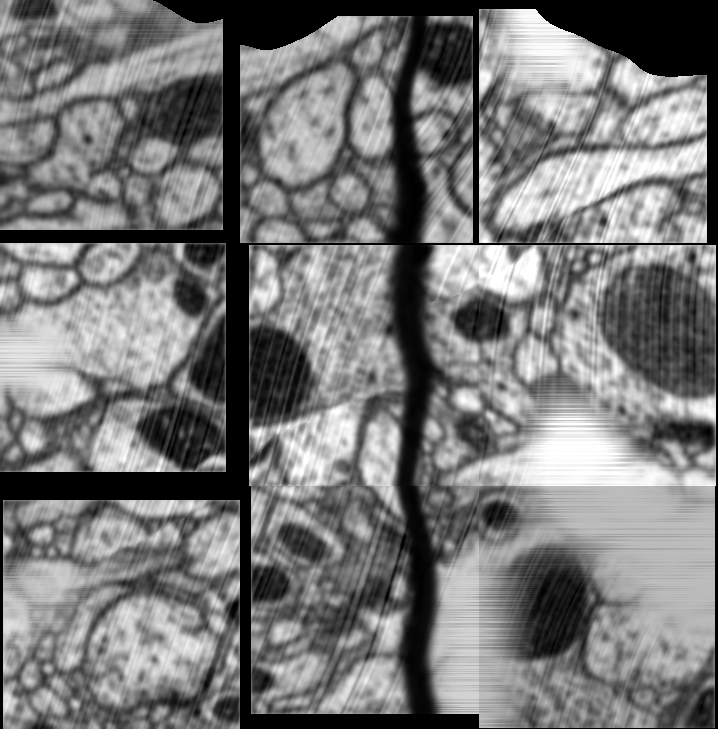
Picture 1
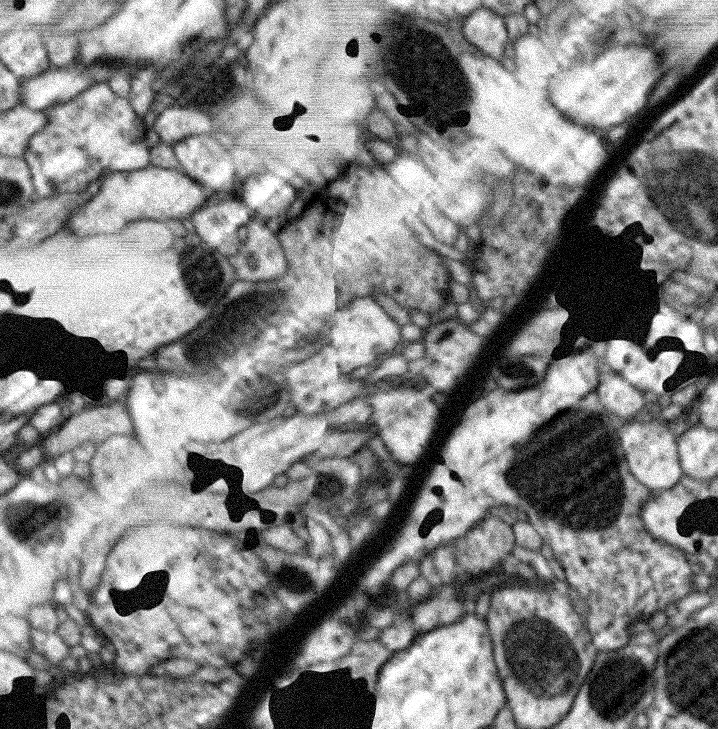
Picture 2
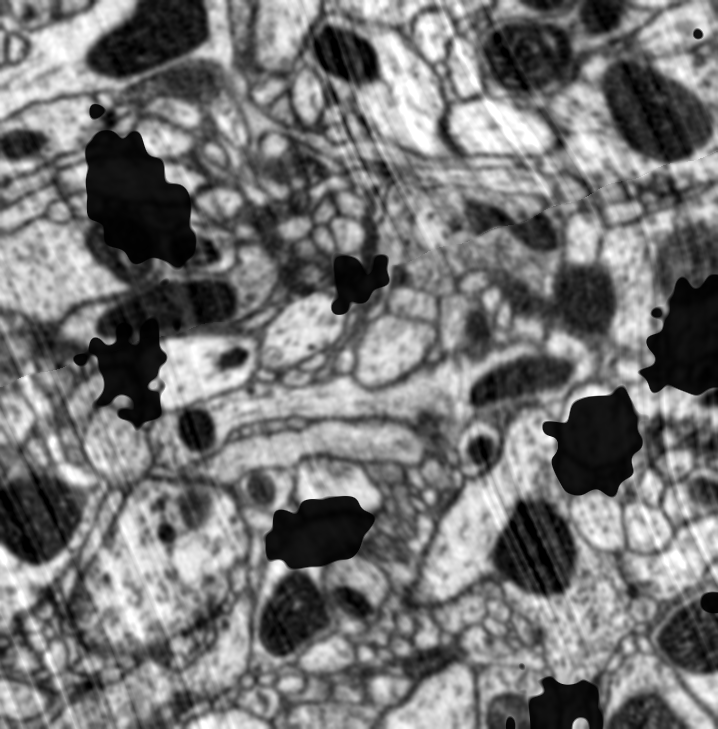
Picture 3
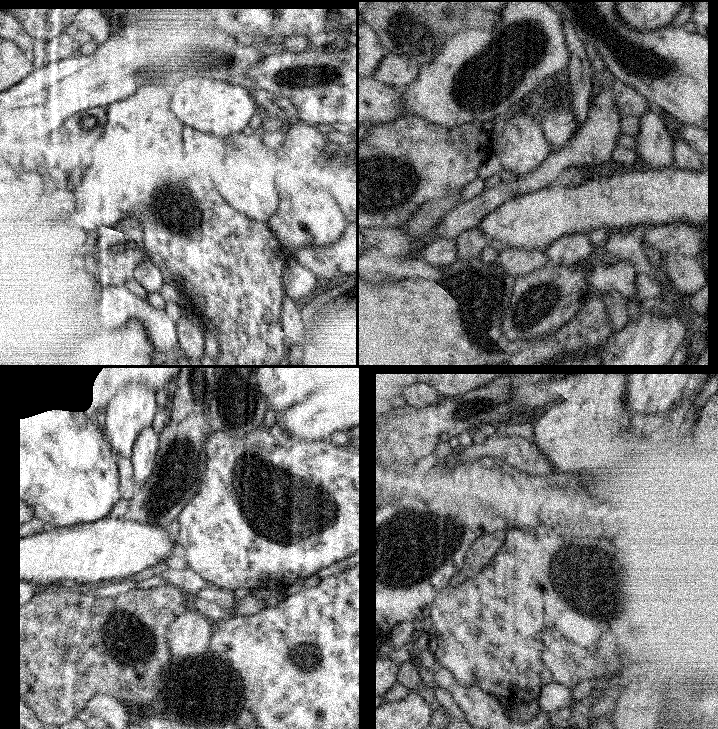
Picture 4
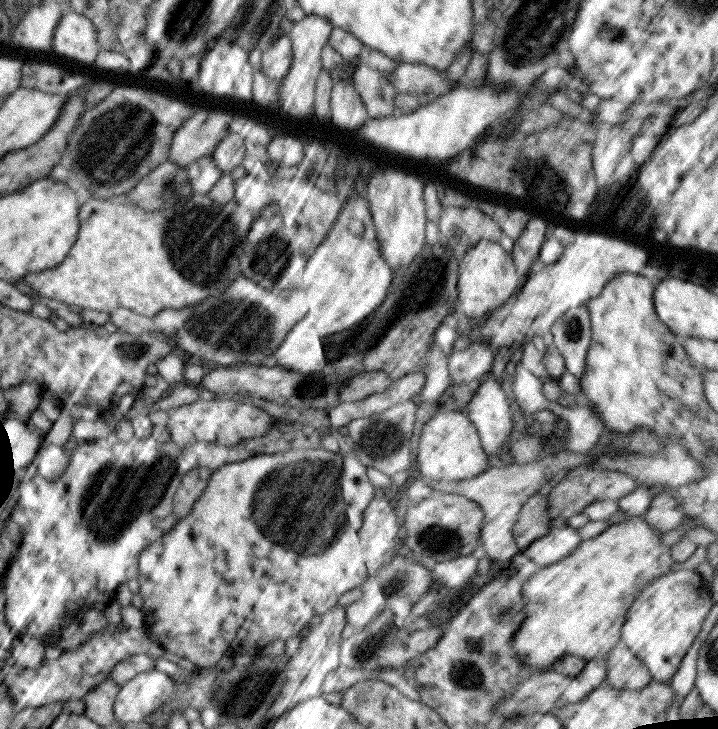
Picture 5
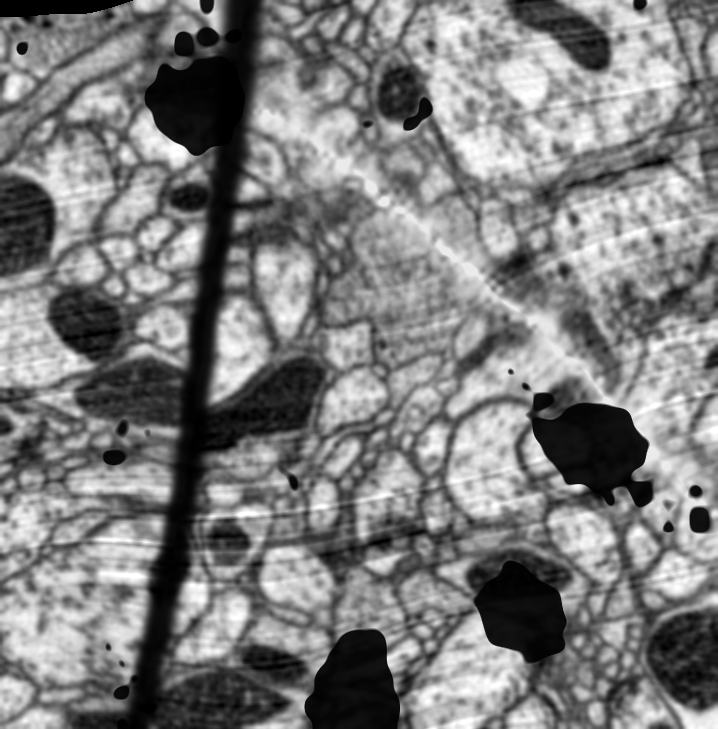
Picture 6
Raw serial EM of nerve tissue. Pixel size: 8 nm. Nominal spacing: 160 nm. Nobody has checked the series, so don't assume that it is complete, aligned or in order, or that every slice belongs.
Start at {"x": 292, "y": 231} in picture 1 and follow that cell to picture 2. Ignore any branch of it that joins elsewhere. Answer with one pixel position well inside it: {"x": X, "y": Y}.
{"x": 269, "y": 196}

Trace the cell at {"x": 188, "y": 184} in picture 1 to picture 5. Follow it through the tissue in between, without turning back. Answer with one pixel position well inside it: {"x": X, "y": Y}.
{"x": 227, "y": 84}

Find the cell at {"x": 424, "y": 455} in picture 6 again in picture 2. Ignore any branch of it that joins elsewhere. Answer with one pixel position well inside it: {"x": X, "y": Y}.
{"x": 512, "y": 373}

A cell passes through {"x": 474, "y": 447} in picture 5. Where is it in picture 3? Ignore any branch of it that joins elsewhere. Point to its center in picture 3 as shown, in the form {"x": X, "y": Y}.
{"x": 334, "y": 484}

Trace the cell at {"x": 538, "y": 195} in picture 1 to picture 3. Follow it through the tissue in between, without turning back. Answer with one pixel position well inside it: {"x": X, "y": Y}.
{"x": 491, "y": 127}

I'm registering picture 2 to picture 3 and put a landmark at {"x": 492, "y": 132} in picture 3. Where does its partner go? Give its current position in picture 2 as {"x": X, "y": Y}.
{"x": 564, "y": 109}

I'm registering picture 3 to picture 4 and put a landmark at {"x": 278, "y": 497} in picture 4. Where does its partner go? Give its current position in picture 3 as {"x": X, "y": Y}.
{"x": 651, "y": 100}

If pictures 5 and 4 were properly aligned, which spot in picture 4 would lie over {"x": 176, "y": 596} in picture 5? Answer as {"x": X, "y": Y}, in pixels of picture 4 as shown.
{"x": 452, "y": 628}

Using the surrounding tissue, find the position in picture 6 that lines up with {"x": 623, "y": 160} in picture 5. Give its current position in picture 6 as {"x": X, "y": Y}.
{"x": 505, "y": 243}

